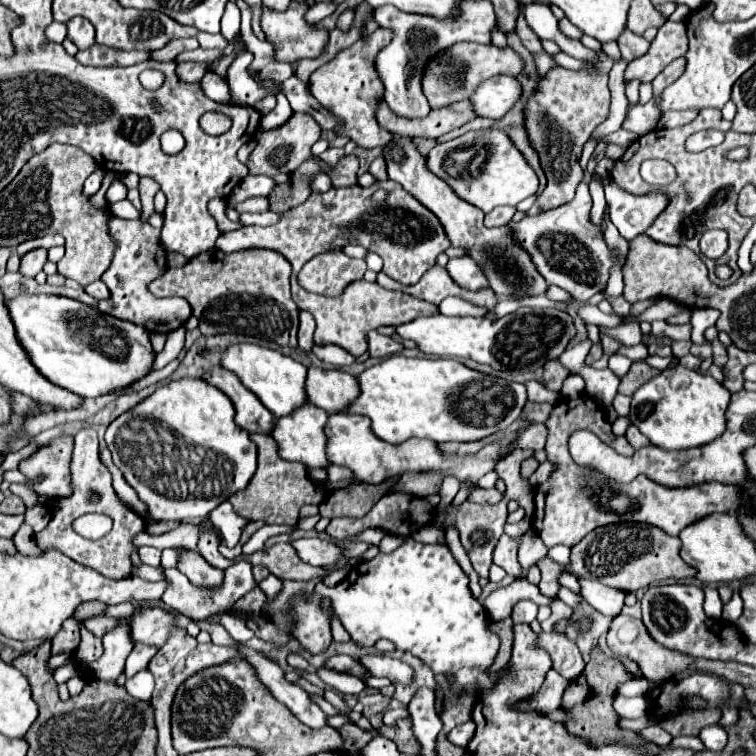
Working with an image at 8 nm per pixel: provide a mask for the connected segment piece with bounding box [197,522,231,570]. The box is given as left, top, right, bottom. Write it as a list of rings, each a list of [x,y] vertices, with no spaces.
[[[201,522],[199,528],[201,528],[199,542],[197,542],[197,550],[199,550],[199,554],[201,554],[211,566],[225,570],[225,568],[231,564],[231,560],[223,558],[223,556],[219,554],[219,550],[217,550],[219,544],[221,544],[221,536],[215,534],[211,528],[207,528],[205,522]]]

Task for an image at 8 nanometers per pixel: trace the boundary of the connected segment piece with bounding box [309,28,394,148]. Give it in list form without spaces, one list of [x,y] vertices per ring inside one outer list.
[[[379,28],[377,32],[373,32],[373,36],[369,36],[369,40],[359,40],[353,46],[341,50],[331,62],[317,68],[309,80],[311,94],[329,112],[333,112],[343,120],[343,126],[339,126],[335,132],[339,136],[347,134],[359,148],[385,146],[394,136],[389,131],[381,130],[381,126],[373,116],[373,108],[377,108],[377,100],[383,98],[383,84],[377,78],[377,72],[373,72],[373,60],[379,48],[389,44],[389,40],[391,40],[391,32]]]

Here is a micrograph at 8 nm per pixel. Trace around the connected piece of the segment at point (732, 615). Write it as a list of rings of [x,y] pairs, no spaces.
[[[733,592],[731,600],[723,606],[723,618],[725,620],[737,620],[743,612],[743,600],[739,596],[739,592]]]

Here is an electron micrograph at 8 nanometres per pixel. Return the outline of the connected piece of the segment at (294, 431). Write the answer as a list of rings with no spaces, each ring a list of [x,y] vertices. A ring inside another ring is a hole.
[[[303,404],[297,410],[293,410],[287,416],[281,416],[275,420],[271,436],[277,442],[279,448],[279,456],[283,460],[295,460],[295,462],[303,462],[305,466],[315,466],[315,468],[325,468],[325,464],[329,464],[327,456],[325,456],[325,434],[323,428],[327,424],[327,412],[313,406],[313,404]]]

